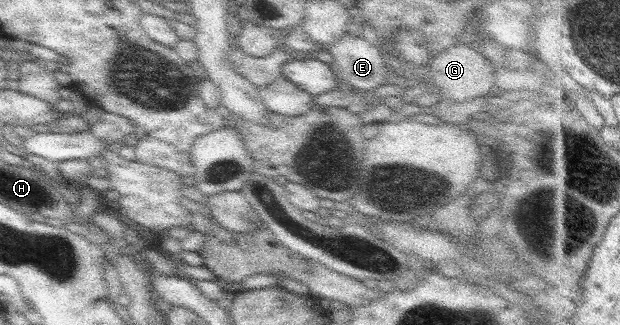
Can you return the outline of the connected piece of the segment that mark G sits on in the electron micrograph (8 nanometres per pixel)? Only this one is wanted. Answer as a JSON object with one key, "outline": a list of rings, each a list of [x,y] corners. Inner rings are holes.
{"outline":[[[457,44],[457,46],[451,46],[440,52],[431,59],[430,69],[433,73],[435,88],[441,90],[447,98],[453,98],[457,102],[465,102],[465,100],[471,100],[477,96],[485,97],[496,84],[497,68],[493,66],[493,62],[487,60],[483,52],[479,52],[467,44]]]}

